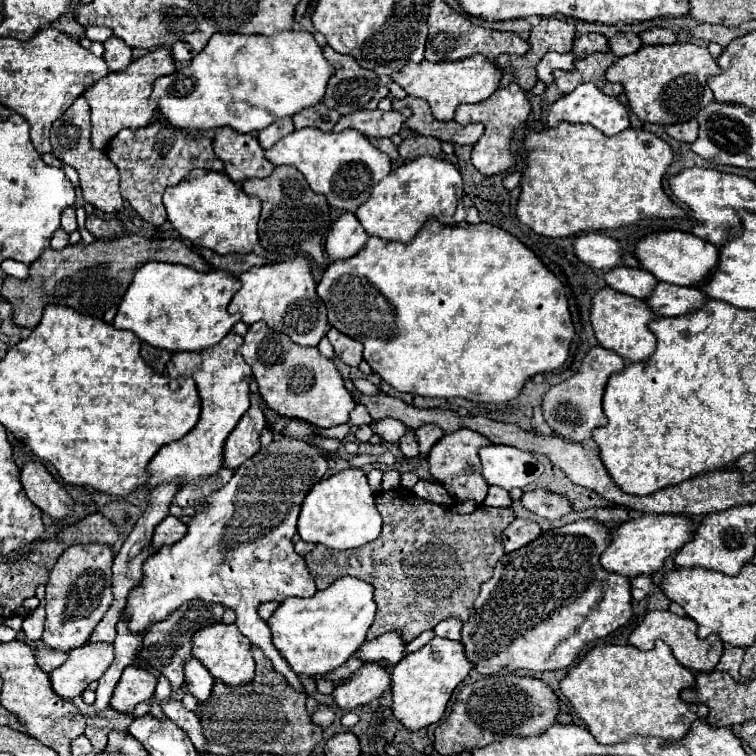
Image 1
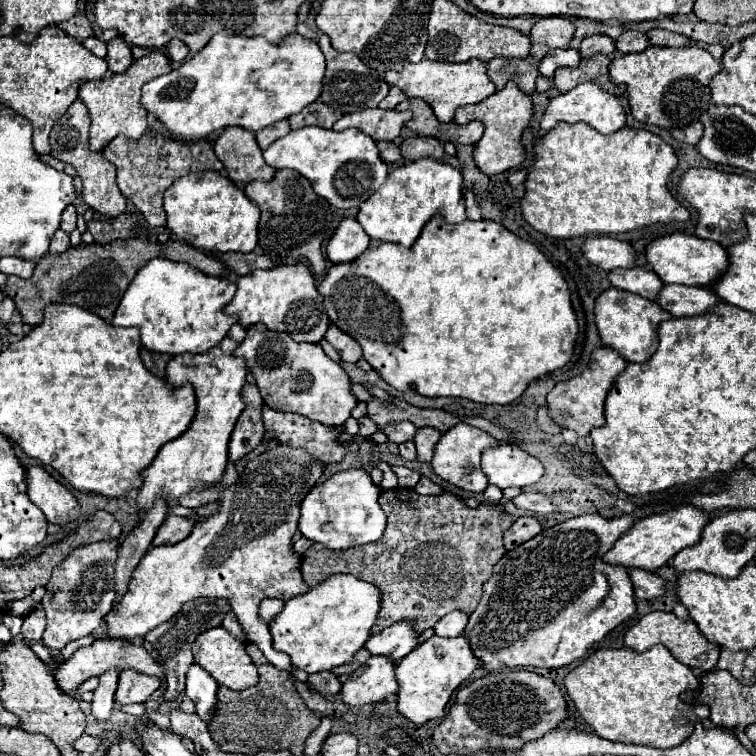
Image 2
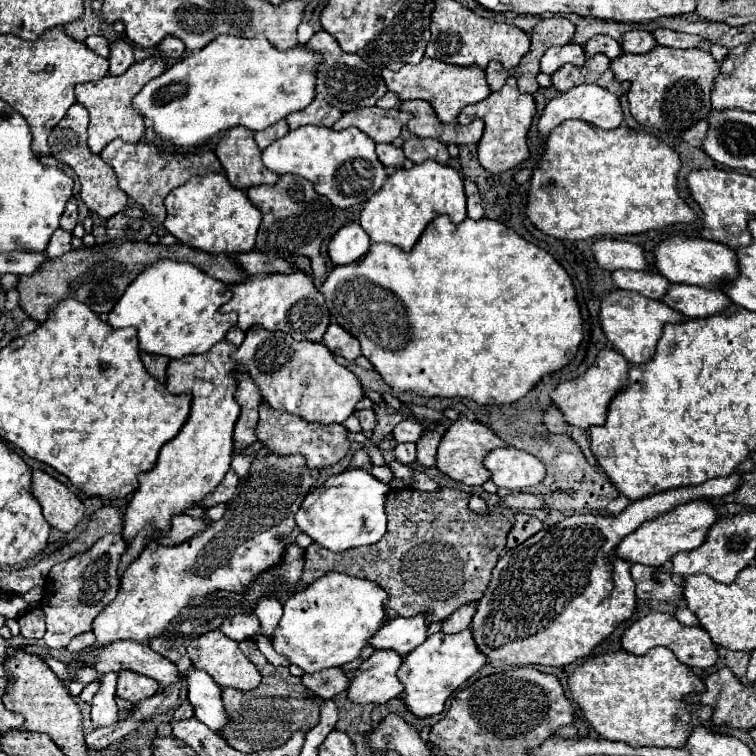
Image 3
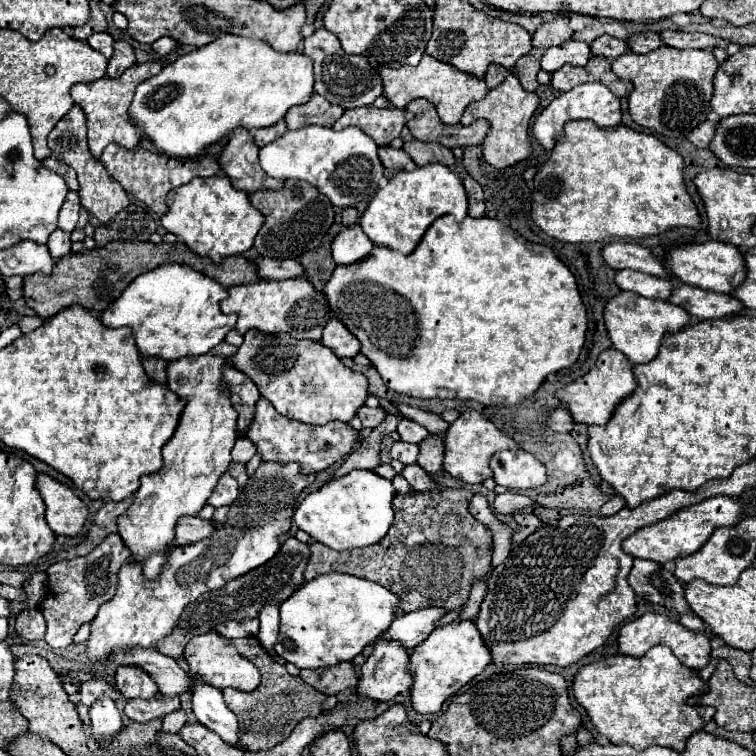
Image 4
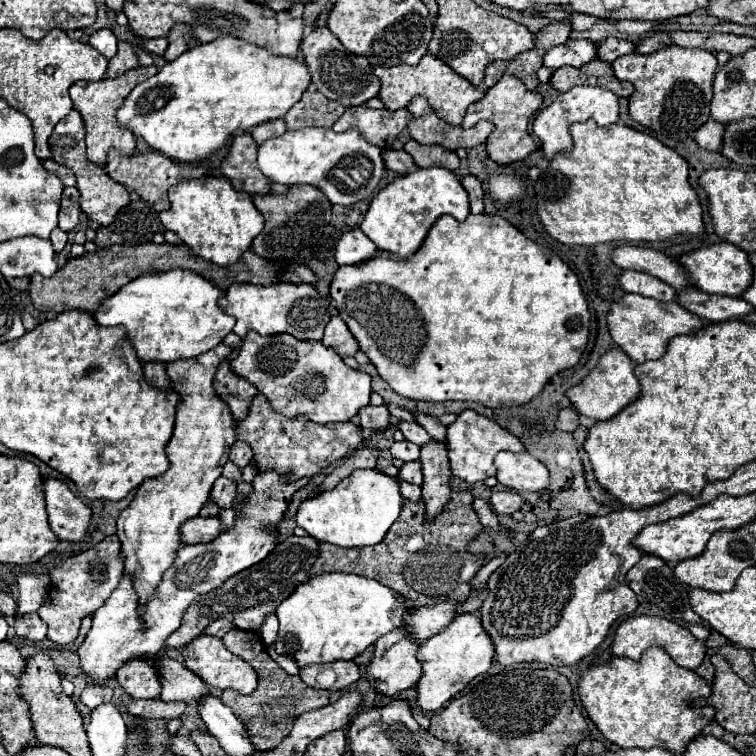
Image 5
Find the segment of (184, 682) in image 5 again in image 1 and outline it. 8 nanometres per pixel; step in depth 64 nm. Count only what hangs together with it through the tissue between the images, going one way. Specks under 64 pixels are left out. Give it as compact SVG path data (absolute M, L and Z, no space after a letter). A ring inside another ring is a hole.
M88 642L80 648L74 648L68 660L50 672L52 688L58 696L72 700L80 696L90 682L98 680L112 662L114 662L112 644Z

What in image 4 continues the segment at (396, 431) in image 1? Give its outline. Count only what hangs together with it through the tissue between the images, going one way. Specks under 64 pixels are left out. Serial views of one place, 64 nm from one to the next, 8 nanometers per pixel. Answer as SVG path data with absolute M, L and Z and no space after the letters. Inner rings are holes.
M404 418L398 422L398 434L400 434L400 440L404 440L404 442L420 444L424 440L424 436L428 436L428 430L424 426Z

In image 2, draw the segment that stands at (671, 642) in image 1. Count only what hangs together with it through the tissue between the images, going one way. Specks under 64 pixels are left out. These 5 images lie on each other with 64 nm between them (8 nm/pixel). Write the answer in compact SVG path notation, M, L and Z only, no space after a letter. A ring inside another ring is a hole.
M650 612L646 614L638 624L634 624L626 636L624 636L624 644L634 650L634 652L646 652L648 648L652 648L654 644L660 644L666 646L674 658L690 668L700 668L704 672L712 670L718 662L718 656L720 656L720 646L712 644L708 638L704 638L698 630L698 626L690 620L690 622L684 622L680 620L678 616L674 614L668 614L668 612Z

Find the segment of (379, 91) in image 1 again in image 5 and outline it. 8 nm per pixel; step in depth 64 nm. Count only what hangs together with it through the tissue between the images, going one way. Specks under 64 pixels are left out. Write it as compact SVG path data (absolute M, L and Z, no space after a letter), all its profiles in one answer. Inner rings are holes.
M314 28L308 36L302 38L300 50L312 74L312 84L326 98L340 102L342 106L362 106L366 100L378 94L376 76L372 74L372 66L364 56L356 56L348 52L340 40L328 28Z

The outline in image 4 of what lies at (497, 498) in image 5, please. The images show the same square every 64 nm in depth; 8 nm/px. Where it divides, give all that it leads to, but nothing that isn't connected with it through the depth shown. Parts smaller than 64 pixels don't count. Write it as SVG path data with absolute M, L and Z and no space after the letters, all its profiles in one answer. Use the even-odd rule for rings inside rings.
M504 492L504 494L498 494L496 500L494 500L494 510L497 513L513 514L517 511L521 511L526 506L532 506L534 502L524 496L524 494L518 494L518 492Z

